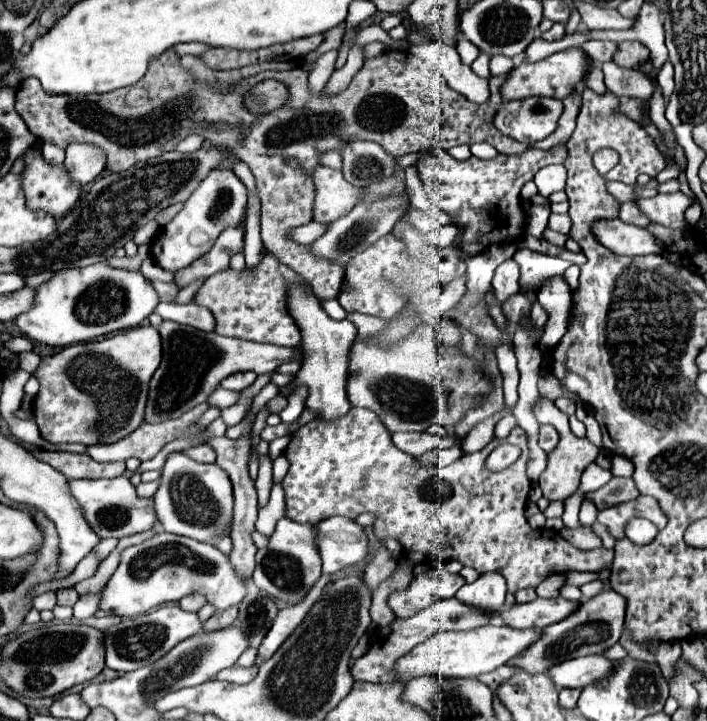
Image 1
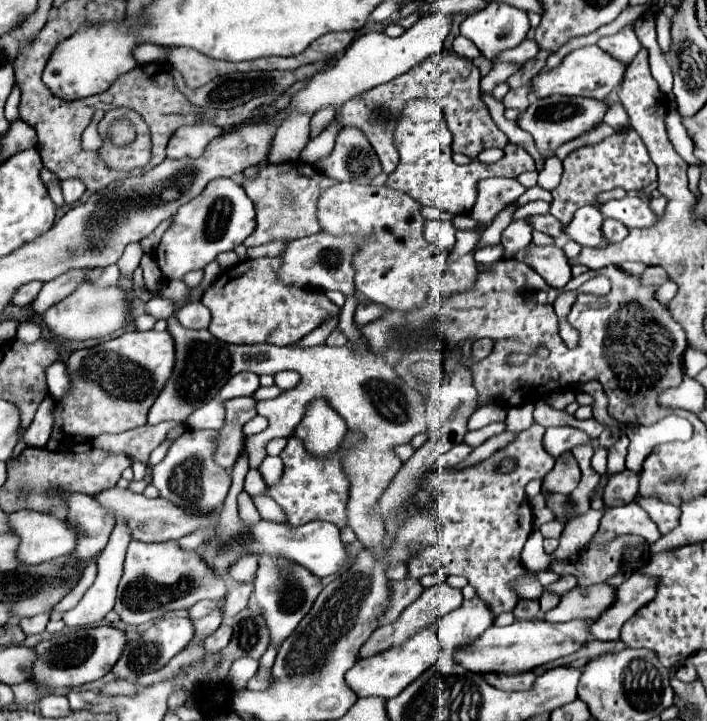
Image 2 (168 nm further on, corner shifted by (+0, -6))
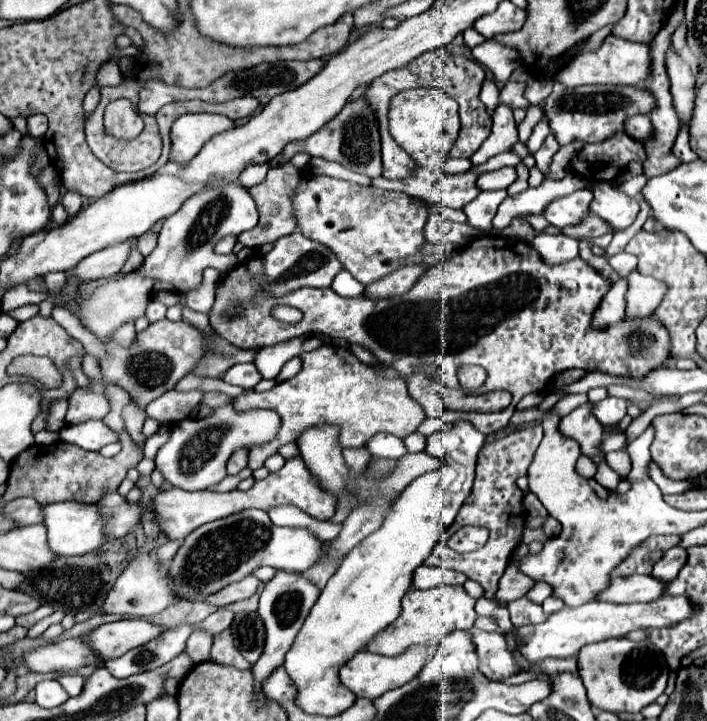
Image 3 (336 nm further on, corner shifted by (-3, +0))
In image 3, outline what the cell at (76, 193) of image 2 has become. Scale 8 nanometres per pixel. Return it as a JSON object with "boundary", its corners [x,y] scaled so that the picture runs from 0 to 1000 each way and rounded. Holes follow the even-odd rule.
{"boundary":[[[93,265],[91,273],[88,273],[88,284],[91,284],[93,295],[102,301],[102,298],[107,298],[107,293],[113,293],[116,273],[110,268],[105,268],[105,265]]]}

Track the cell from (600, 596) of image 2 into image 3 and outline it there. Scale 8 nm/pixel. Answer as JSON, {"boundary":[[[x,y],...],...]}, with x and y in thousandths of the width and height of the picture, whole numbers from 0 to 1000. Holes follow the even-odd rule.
{"boundary":[[[894,798],[894,800],[868,800],[863,814],[851,820],[843,831],[863,836],[897,836],[897,834],[922,834],[931,831],[942,817],[942,809],[922,798]]]}

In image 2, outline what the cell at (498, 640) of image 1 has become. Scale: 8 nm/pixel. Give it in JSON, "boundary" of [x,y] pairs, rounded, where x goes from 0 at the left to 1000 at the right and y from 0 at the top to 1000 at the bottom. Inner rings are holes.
{"boundary":[[[728,861],[720,870],[694,867],[669,895],[646,900],[644,917],[652,920],[666,933],[743,933],[762,922],[799,911],[816,903],[830,889],[830,870],[836,861],[802,861],[802,864],[774,864],[774,861]]]}

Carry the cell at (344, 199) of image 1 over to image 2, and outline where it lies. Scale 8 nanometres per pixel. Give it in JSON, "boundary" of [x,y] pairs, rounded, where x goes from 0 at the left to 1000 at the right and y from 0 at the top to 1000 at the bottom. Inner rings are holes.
{"boundary":[[[412,223],[400,229],[380,229],[366,234],[366,240],[355,248],[344,248],[341,259],[361,282],[364,293],[364,315],[355,323],[355,329],[347,331],[347,343],[372,340],[389,331],[423,331],[426,326],[443,326],[454,320],[454,312],[448,307],[448,273],[465,262],[465,257],[474,257],[468,245],[454,240],[448,232],[429,226],[429,223]]]}

